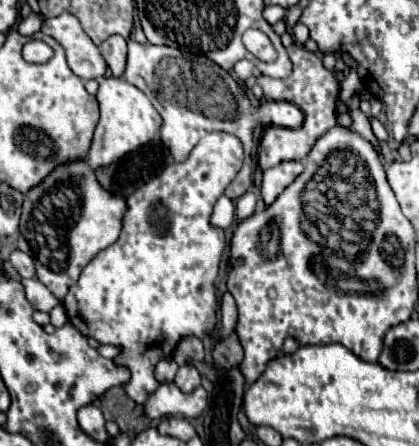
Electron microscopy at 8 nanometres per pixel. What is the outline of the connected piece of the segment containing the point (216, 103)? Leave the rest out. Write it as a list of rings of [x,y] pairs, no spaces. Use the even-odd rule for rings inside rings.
[[[130,38],[124,78],[136,88],[140,88],[152,100],[154,108],[162,116],[160,136],[162,142],[170,148],[174,162],[184,162],[190,150],[194,148],[194,144],[198,144],[198,140],[208,132],[222,130],[234,134],[236,138],[240,136],[240,142],[246,152],[246,162],[240,174],[228,184],[224,192],[230,200],[238,200],[252,184],[250,154],[254,148],[254,138],[252,138],[254,126],[258,122],[264,126],[268,124],[286,126],[286,128],[302,126],[302,112],[298,110],[298,106],[290,102],[264,102],[258,108],[252,108],[250,100],[246,98],[244,86],[240,86],[226,70],[216,66],[206,56],[196,56],[196,66],[192,66],[192,62],[186,60],[178,48],[138,44],[136,40]]]

